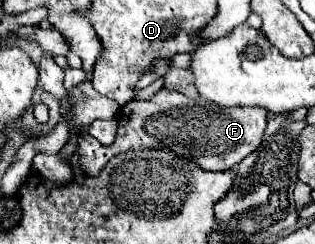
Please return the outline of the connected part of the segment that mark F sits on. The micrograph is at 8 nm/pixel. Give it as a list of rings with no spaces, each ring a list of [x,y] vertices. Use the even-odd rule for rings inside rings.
[[[161,89],[151,99],[133,99],[121,107],[119,133],[113,145],[105,147],[89,133],[79,137],[79,165],[85,175],[97,177],[107,161],[129,149],[167,149],[175,155],[191,159],[205,171],[229,171],[243,157],[251,155],[263,141],[267,111],[261,107],[219,107],[205,99],[189,99],[179,91]]]

